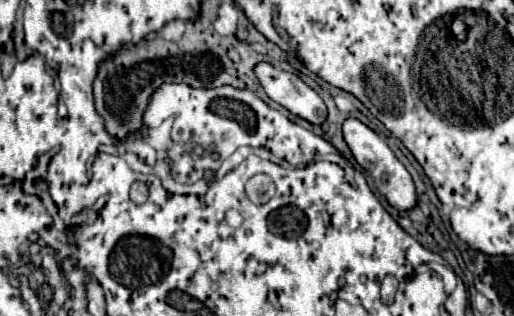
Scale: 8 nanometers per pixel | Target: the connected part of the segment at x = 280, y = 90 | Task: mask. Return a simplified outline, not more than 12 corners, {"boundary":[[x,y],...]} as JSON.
{"boundary":[[265,61],[255,75],[269,99],[315,125],[325,103],[299,75]]}

